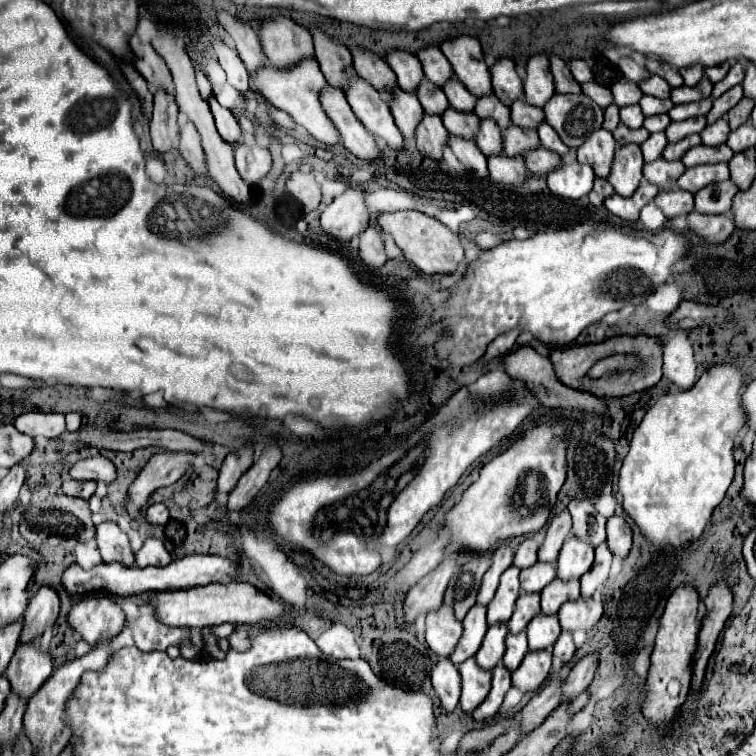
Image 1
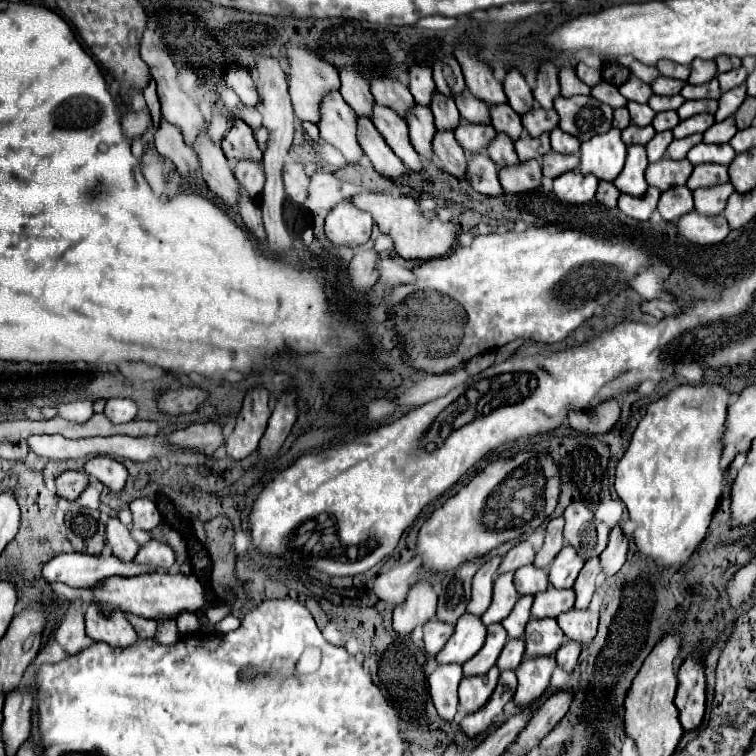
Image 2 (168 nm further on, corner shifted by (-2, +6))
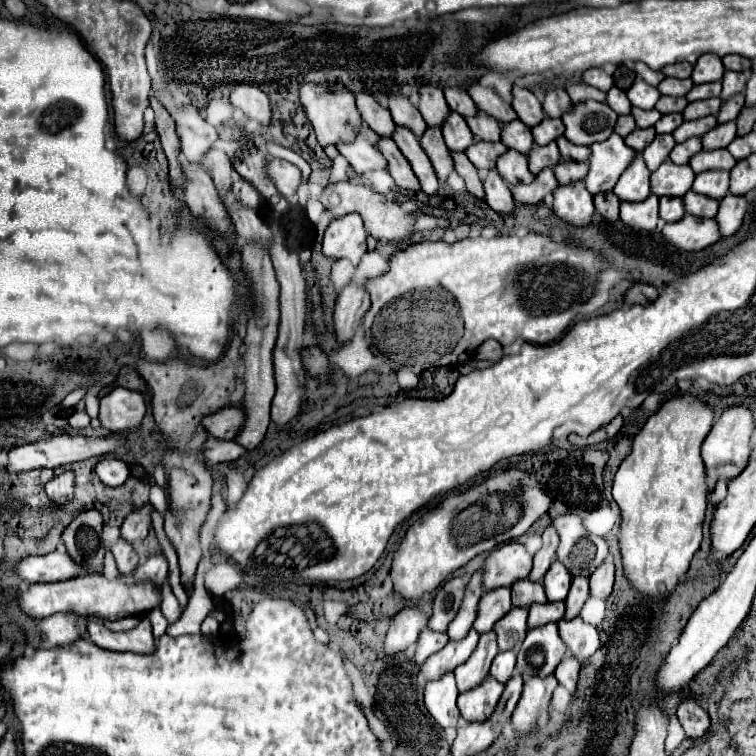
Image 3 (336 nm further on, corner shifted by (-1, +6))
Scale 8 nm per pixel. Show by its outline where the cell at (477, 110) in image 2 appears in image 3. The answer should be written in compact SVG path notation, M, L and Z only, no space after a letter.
M478 110L478 116L468 116L466 124L478 140L500 140L500 124L496 120L490 120L490 116L486 116L482 110Z

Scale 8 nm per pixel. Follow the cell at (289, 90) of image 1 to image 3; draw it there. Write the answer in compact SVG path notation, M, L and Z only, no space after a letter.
M362 124L362 132L358 132L352 144L336 144L336 148L358 174L364 174L368 170L386 168L386 160L378 152L376 142L378 134Z

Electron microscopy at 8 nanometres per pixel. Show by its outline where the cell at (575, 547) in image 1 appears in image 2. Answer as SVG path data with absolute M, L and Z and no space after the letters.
M565 546L553 560L551 568L549 568L549 582L551 586L565 590L565 588L573 588L573 582L579 574L579 570L583 568L583 560L579 560L575 548Z

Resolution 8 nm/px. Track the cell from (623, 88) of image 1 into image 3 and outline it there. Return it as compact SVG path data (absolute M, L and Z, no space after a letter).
M636 78L634 84L630 86L630 90L628 90L626 94L628 94L632 106L644 108L644 110L652 110L654 104L656 104L658 98L660 98L660 92L658 92L654 86L646 84L642 78Z

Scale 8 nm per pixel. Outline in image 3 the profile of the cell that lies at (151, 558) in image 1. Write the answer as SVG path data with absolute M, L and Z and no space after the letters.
M152 554L152 556L148 556L146 560L142 560L138 564L138 568L132 574L132 578L136 582L150 580L156 586L160 586L166 576L168 576L168 560L164 558L164 554Z

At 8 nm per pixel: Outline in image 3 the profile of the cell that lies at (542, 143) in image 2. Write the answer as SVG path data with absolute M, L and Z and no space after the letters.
M550 142L546 146L534 146L528 154L528 166L532 174L538 174L542 168L554 168L560 160L560 152L556 142Z

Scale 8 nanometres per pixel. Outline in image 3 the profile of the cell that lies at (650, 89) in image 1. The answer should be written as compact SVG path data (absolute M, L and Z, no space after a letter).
M664 78L658 84L658 92L660 94L668 94L668 96L686 96L688 90L694 86L694 82L688 80L678 80L678 78Z

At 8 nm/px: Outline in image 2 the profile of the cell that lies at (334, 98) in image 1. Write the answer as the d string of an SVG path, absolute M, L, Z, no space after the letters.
M359 118L359 144L365 150L365 154L369 156L369 160L373 162L373 168L383 174L385 178L399 178L403 176L405 164L395 156L395 152L387 146L387 142L383 140L383 136L379 134L379 130L375 130L375 124L367 118Z

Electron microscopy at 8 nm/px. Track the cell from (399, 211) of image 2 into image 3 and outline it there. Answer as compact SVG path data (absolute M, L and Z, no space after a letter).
M350 182L332 184L332 186L326 188L326 192L322 196L322 204L330 212L334 212L334 216L344 216L344 214L350 214L350 212L358 212L364 220L364 226L366 226L368 234L374 236L376 240L402 242L402 240L406 240L414 234L416 218L412 214L404 212L398 202L394 202L394 200L390 200L390 198L378 194L378 192L372 192L366 186L356 186L356 184L350 184Z

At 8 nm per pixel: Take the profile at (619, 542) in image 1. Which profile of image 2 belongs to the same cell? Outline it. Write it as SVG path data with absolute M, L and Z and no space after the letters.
M615 526L611 536L609 536L609 544L607 548L601 552L599 560L601 560L601 570L605 576L613 576L621 570L625 558L627 558L627 538L623 536L621 528Z

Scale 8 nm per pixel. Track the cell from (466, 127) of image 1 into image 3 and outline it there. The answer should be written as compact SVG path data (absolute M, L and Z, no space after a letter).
M476 140L470 148L466 148L466 156L478 170L490 170L490 168L494 168L496 158L500 154L504 154L506 150L508 148L502 142L490 144L486 140Z

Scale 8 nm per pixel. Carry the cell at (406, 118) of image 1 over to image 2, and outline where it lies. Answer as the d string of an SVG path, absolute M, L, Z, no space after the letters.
M415 106L409 114L407 114L407 124L409 124L409 132L411 132L411 142L415 146L415 150L419 152L419 156L431 160L433 158L433 136L437 132L435 124L433 124L433 114L429 108L423 106Z

